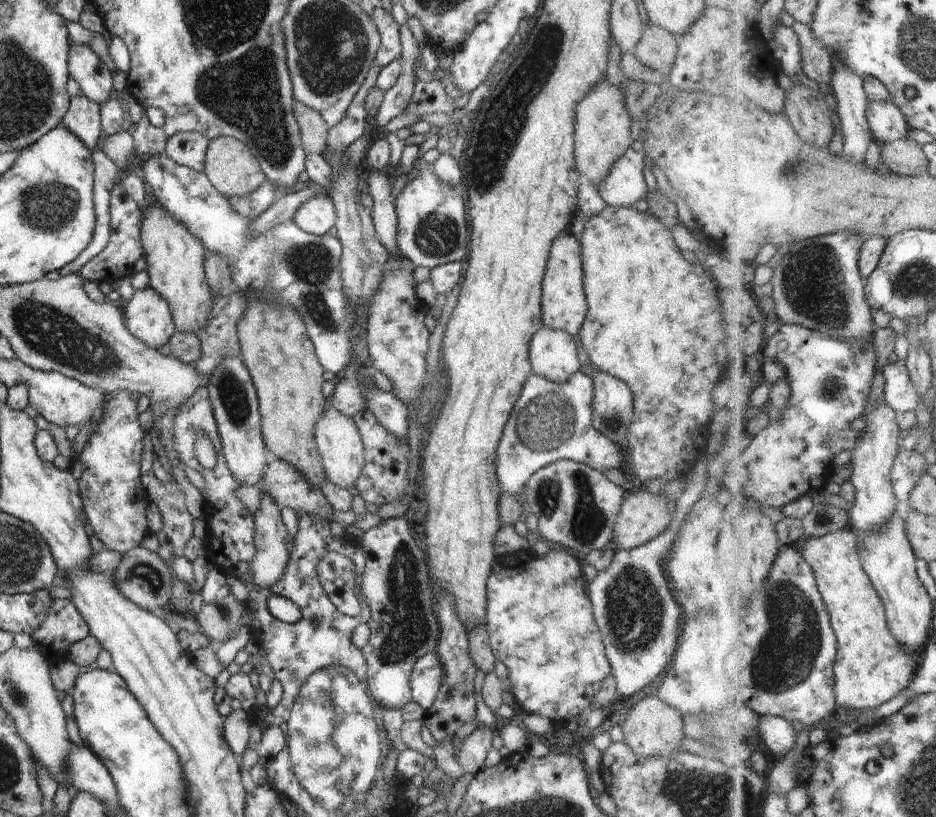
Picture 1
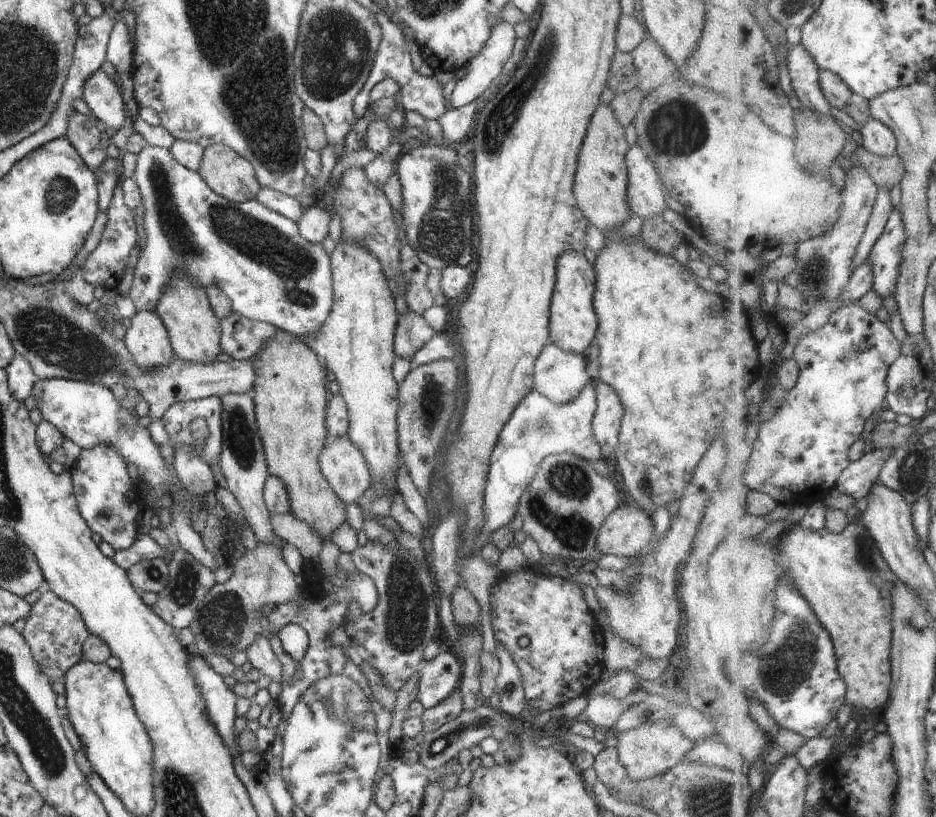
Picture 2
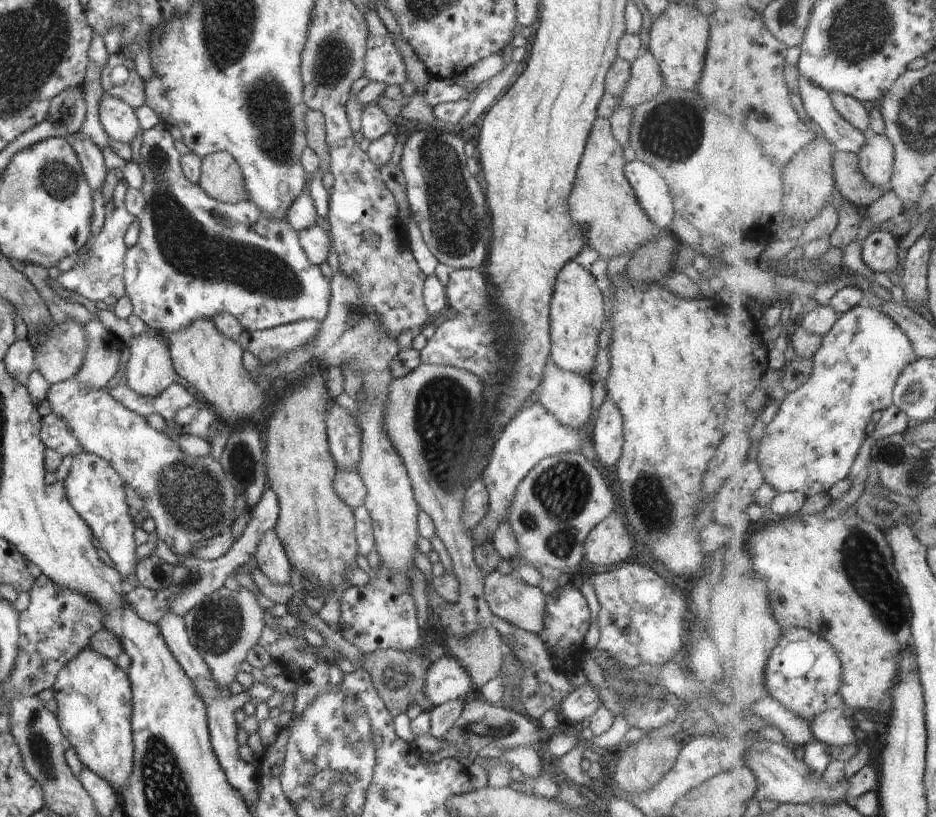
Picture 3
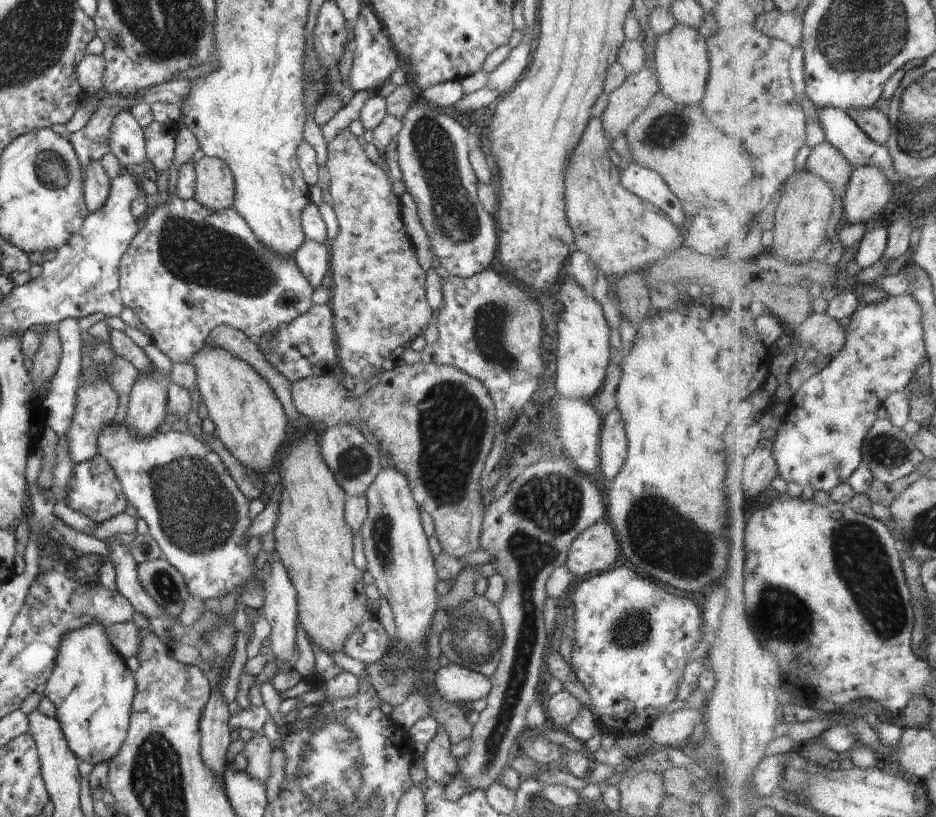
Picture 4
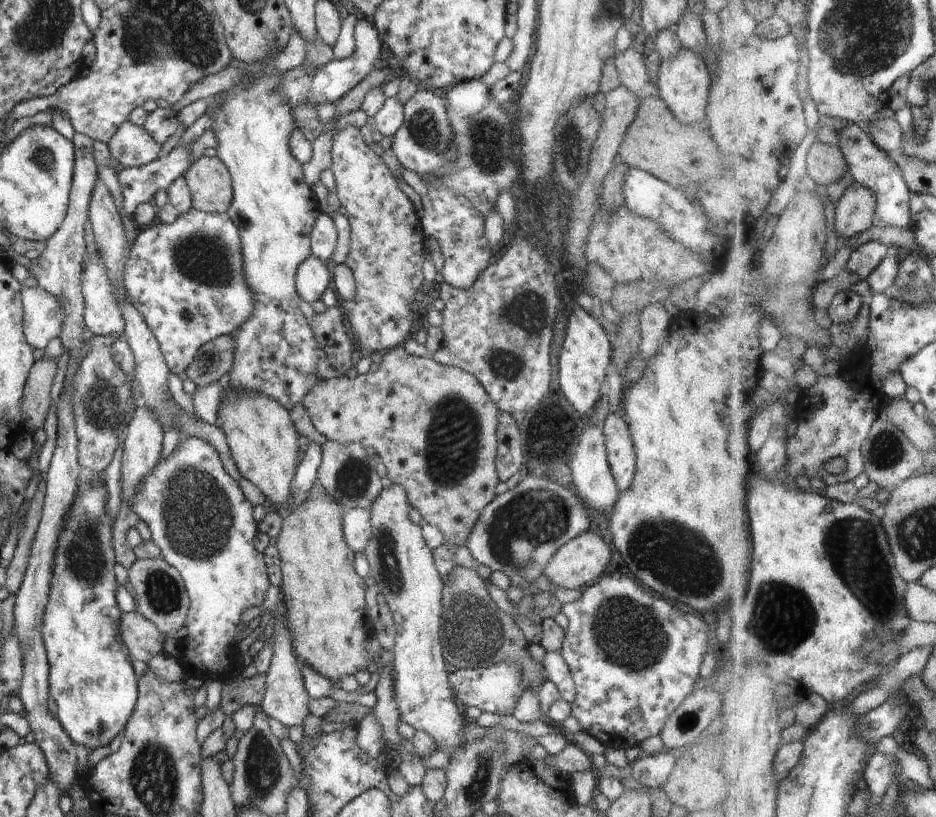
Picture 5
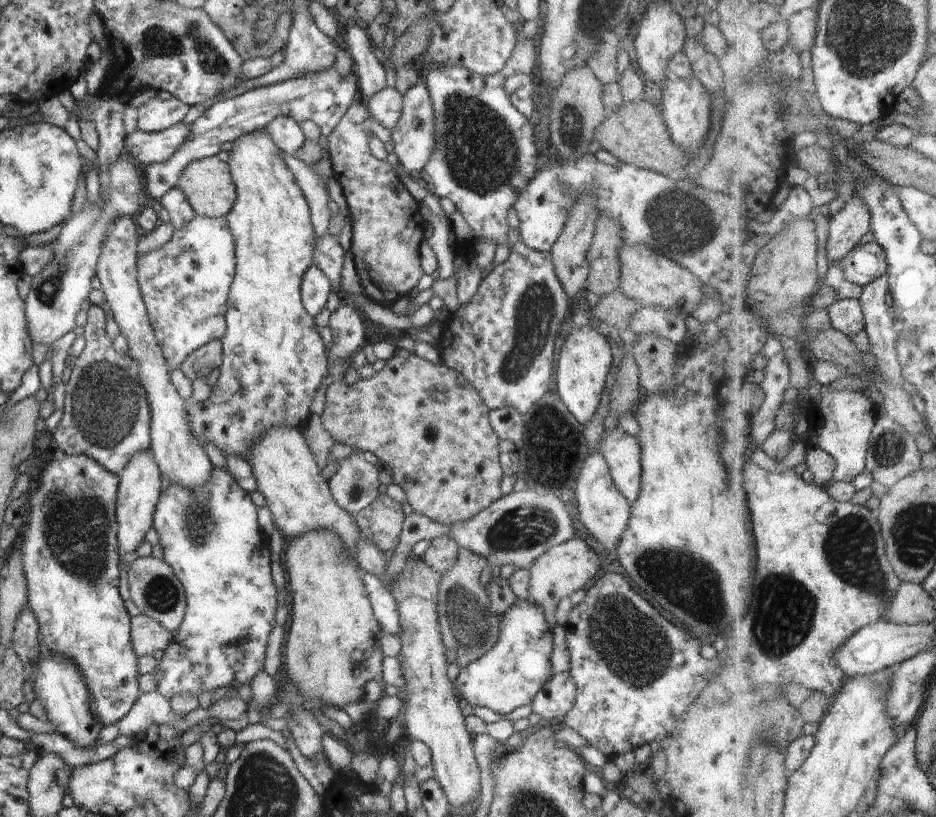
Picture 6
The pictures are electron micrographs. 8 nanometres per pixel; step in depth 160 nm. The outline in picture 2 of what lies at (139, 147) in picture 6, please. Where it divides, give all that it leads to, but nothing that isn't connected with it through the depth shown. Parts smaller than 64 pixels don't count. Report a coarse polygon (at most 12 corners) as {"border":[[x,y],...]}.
{"border":[[101,68],[81,97],[100,124],[122,128],[128,111]]}

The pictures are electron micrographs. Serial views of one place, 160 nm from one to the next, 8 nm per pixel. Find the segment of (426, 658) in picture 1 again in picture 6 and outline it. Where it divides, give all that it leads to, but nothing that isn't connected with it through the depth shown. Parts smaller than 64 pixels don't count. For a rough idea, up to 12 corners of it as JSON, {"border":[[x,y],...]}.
{"border":[[511,606],[496,644],[454,681],[502,716],[554,676],[540,606]]}

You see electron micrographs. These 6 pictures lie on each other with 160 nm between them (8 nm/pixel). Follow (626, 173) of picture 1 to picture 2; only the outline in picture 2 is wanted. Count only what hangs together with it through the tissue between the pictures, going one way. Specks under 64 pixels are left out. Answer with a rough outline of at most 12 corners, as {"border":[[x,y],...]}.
{"border":[[638,144],[628,149],[626,198],[647,219],[668,207],[656,167]]}

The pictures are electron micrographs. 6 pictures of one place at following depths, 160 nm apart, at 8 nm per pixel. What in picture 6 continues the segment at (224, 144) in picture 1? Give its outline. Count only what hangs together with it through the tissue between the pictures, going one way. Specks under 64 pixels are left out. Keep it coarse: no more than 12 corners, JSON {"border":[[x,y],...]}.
{"border":[[191,162],[177,186],[195,213],[225,217],[237,197],[228,163]]}

